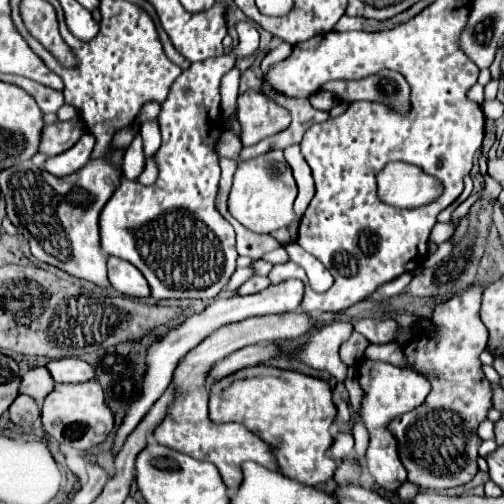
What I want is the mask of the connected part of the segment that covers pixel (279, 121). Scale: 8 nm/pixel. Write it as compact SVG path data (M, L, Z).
M248 89L238 95L236 113L240 115L240 141L244 147L280 133L290 125L288 109L268 99L260 89Z

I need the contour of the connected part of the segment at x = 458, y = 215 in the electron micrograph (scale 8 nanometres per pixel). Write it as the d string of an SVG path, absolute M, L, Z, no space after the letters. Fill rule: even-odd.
M483 189L475 195L470 195L463 203L461 203L452 214L451 221L459 223L460 220L469 212L471 206L479 199L483 193Z

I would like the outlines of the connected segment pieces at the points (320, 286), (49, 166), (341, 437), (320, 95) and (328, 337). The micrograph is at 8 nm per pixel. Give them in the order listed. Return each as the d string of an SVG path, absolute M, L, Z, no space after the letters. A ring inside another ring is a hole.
M288 243L288 245L284 245L284 249L288 251L290 261L294 261L306 269L309 284L314 291L322 293L332 286L334 279L330 271L318 259L314 259L310 253L300 249L298 243Z
M84 133L72 149L64 151L62 155L48 157L48 161L44 165L46 171L56 177L66 177L66 175L76 173L78 169L82 169L90 161L92 145L94 145L94 137L90 133Z
M339 433L334 439L334 443L326 455L330 455L335 460L345 460L353 452L354 438L352 433Z
M318 91L312 97L312 105L320 105L320 111L330 111L336 105L336 97L330 91Z
M334 321L318 329L308 339L308 343L302 345L298 351L292 351L292 355L300 357L300 361L314 369L324 369L332 373L338 381L346 381L348 367L338 357L338 349L350 337L350 333L352 333L350 321Z

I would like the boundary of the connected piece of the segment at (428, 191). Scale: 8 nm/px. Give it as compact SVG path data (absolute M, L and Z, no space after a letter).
M388 163L378 175L378 197L380 201L384 201L386 205L392 207L400 207L400 209L408 209L408 207L420 207L428 201L434 201L440 193L442 193L442 185L436 177L426 175L420 167L410 165L410 163Z

